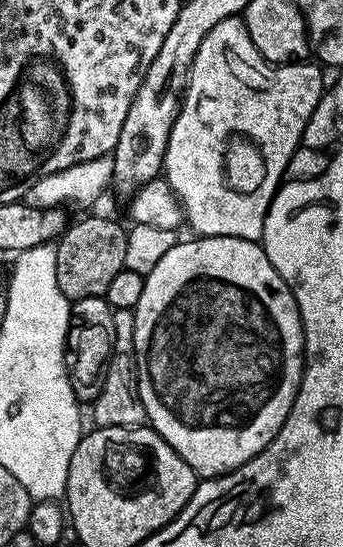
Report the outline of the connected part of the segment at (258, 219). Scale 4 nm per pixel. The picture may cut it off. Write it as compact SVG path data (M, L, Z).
M230 16L225 18L225 22L217 22L217 26L213 26L213 30L209 30L209 34L205 34L205 38L201 42L201 46L197 50L197 58L193 58L193 66L187 72L187 89L183 91L183 102L179 105L179 113L173 122L173 128L169 130L169 140L165 146L165 156L163 158L163 170L161 173L162 179L167 181L168 186L173 190L173 194L179 199L179 207L183 209L186 227L191 227L196 237L200 236L228 236L229 238L245 238L246 240L254 240L256 242L262 241L263 227L265 226L265 218L267 211L271 205L271 199L275 196L275 191L283 183L287 167L291 165L293 154L299 148L301 138L305 134L305 126L309 126L309 122L313 118L313 110L317 110L317 102L323 97L325 91L325 83L323 84L324 69L315 62L296 62L293 64L271 64L263 55L257 50L257 46L253 46L253 38L249 38L249 30L244 26L242 19L239 16Z

